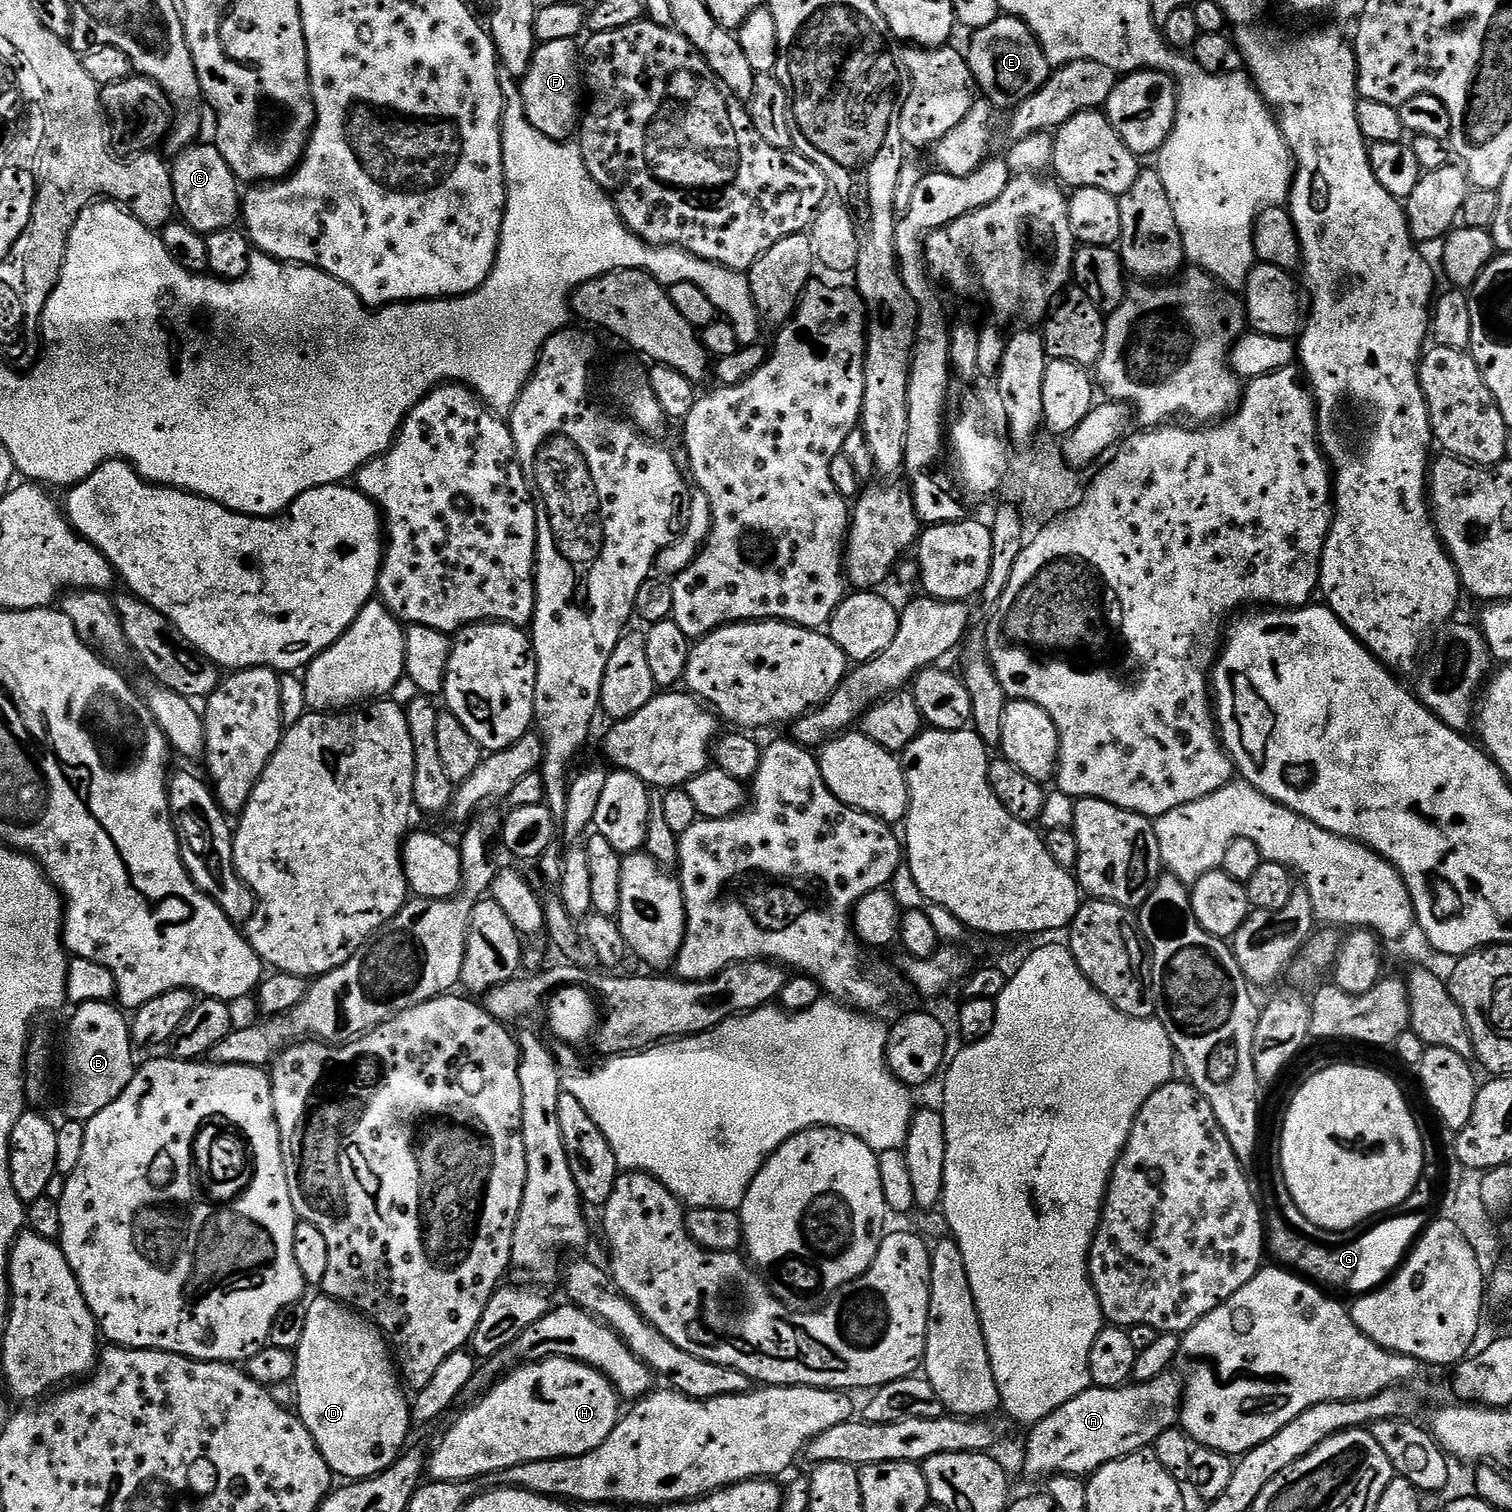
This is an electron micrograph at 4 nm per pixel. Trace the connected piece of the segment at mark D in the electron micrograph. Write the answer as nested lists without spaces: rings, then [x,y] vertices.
[[[323,1294],[317,1296],[316,1301],[308,1304],[306,1330],[302,1333],[302,1342],[294,1349],[294,1383],[298,1390],[296,1408],[306,1430],[310,1430],[322,1458],[326,1458],[330,1471],[337,1477],[345,1476],[343,1479],[348,1482],[368,1480],[377,1472],[395,1464],[405,1451],[409,1443],[408,1431],[414,1428],[410,1400],[404,1397],[406,1388],[398,1375],[384,1333],[347,1304],[341,1304],[339,1300],[332,1300]]]

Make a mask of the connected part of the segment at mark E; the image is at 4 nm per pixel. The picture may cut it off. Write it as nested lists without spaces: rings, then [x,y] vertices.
[[[1001,14],[990,26],[977,28],[971,33],[972,41],[966,47],[968,68],[975,87],[985,92],[993,109],[1007,109],[1008,96],[1012,102],[1030,98],[1046,83],[1050,65],[1036,35],[1016,16]]]

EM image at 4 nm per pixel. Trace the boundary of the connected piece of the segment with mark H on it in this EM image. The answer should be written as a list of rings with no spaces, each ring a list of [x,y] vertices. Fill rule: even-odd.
[[[555,1356],[549,1360],[534,1360],[531,1362],[521,1363],[519,1366],[513,1367],[503,1378],[496,1381],[483,1396],[475,1401],[473,1408],[468,1408],[452,1425],[448,1428],[448,1433],[441,1438],[436,1444],[436,1449],[430,1452],[426,1460],[426,1472],[433,1480],[445,1480],[446,1482],[458,1482],[459,1480],[480,1480],[488,1476],[495,1477],[497,1472],[506,1470],[510,1466],[518,1466],[526,1462],[534,1462],[535,1460],[557,1460],[558,1458],[566,1458],[567,1456],[585,1456],[590,1450],[594,1450],[598,1446],[602,1446],[602,1442],[606,1442],[606,1438],[614,1430],[617,1420],[622,1415],[622,1397],[616,1393],[615,1386],[604,1377],[596,1368],[591,1368],[589,1364],[583,1364],[577,1360],[567,1360],[561,1356]]]

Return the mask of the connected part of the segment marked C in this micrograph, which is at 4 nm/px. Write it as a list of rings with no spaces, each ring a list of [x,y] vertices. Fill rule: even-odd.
[[[197,142],[177,156],[170,171],[176,212],[182,223],[201,234],[233,227],[242,216],[242,188],[215,143]]]

